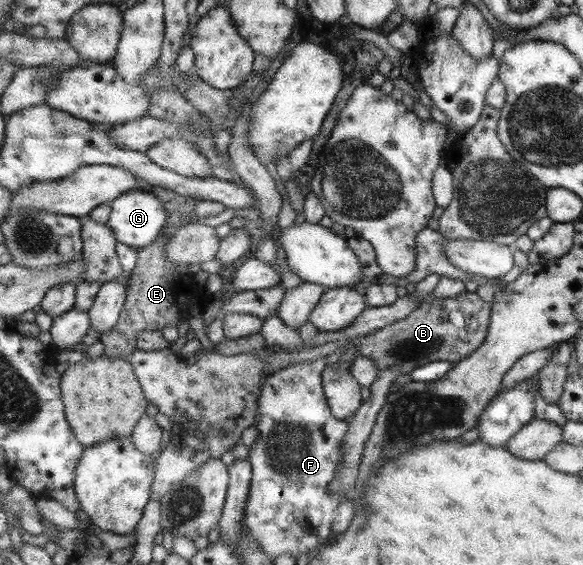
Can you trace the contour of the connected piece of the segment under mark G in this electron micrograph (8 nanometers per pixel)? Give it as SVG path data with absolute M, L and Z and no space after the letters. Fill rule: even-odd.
M140 188L123 193L119 198L112 201L112 205L112 213L106 225L111 227L118 238L118 242L127 244L137 251L154 244L160 234L164 232L168 218L170 218L164 202L152 191L145 191Z

